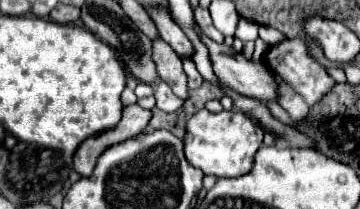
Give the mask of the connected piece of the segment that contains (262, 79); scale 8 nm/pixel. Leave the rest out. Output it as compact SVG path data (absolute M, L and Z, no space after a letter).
M196 26L196 34L202 40L202 44L206 44L214 74L222 84L250 98L276 100L278 84L274 76L270 76L266 66L254 60L246 60L240 52L226 44L216 44L200 30L200 26Z

